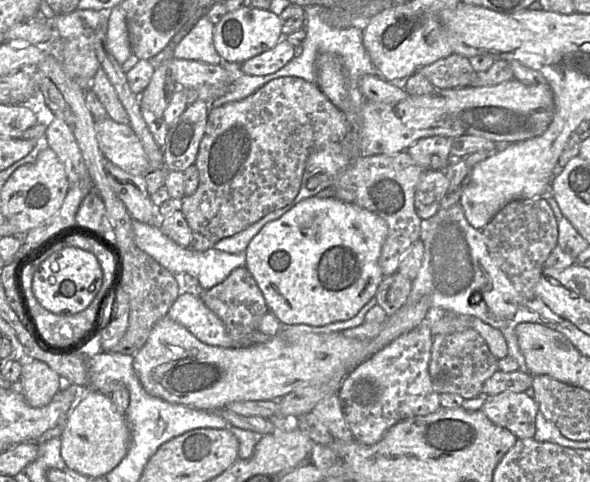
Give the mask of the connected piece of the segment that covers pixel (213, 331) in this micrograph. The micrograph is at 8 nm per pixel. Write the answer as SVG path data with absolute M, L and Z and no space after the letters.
M181 292L171 306L168 317L184 326L204 344L233 347L233 340L223 322L204 304L201 293Z

